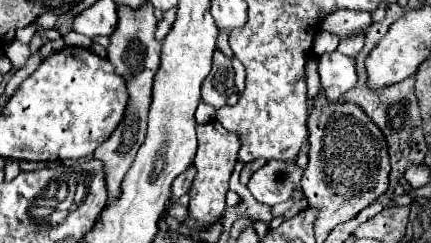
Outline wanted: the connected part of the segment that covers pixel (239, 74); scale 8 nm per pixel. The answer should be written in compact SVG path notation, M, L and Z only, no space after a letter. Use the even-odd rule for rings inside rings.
M233 58L233 66L235 66L235 86L237 94L240 95L245 87L245 68L237 58Z

